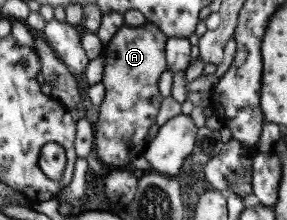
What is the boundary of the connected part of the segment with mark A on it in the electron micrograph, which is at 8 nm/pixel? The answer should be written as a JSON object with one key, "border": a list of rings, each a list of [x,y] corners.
{"border":[[[146,21],[141,26],[128,27],[122,24],[108,44],[104,45],[103,76],[100,83],[104,86],[104,97],[98,106],[97,121],[93,124],[94,150],[99,161],[111,169],[125,168],[128,163],[142,156],[147,143],[147,130],[154,123],[162,96],[158,91],[159,75],[167,68],[164,44],[168,40],[153,23]]]}

